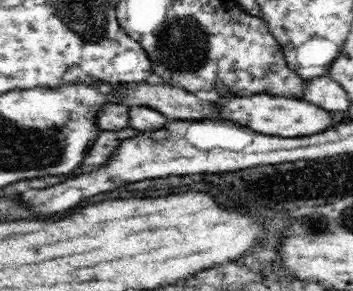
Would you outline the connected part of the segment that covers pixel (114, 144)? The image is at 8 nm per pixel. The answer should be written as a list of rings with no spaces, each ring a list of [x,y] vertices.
[[[129,126],[119,131],[101,131],[95,138],[90,150],[88,150],[83,163],[101,169],[101,165],[112,156],[112,153],[118,148],[122,140],[132,138],[138,133],[140,131]]]

